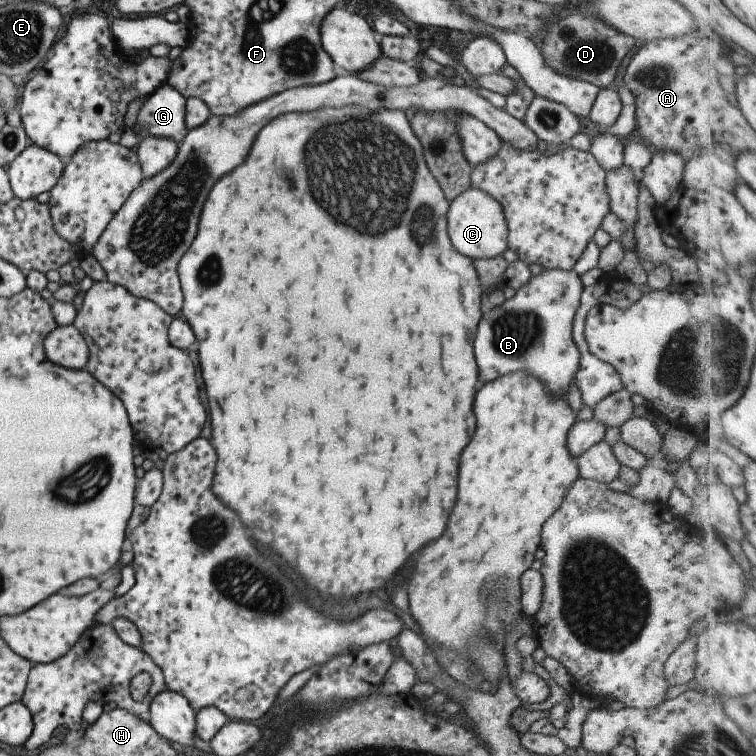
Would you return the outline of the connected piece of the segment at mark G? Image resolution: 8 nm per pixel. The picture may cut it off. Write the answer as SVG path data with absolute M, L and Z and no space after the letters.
M163 83L145 98L131 130L139 132L139 139L172 139L178 146L188 132L184 122L185 104L181 93Z

